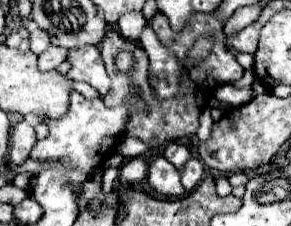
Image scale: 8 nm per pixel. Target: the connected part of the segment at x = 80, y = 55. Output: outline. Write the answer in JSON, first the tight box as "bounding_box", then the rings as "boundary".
{"bounding_box":[68,45,110,93],"boundary":[[[86,45],[86,47],[80,47],[80,49],[70,49],[68,51],[68,63],[72,65],[72,69],[68,71],[68,79],[86,81],[98,93],[108,93],[110,79],[106,75],[100,51],[94,45]]]}

